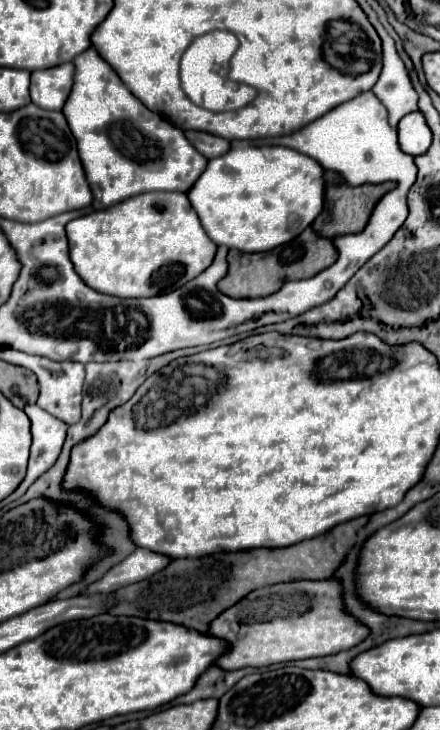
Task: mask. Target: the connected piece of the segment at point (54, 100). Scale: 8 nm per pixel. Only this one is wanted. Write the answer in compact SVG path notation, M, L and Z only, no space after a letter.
M62 63L48 69L32 71L32 85L30 85L30 97L32 103L60 111L70 95L74 83L74 65Z

